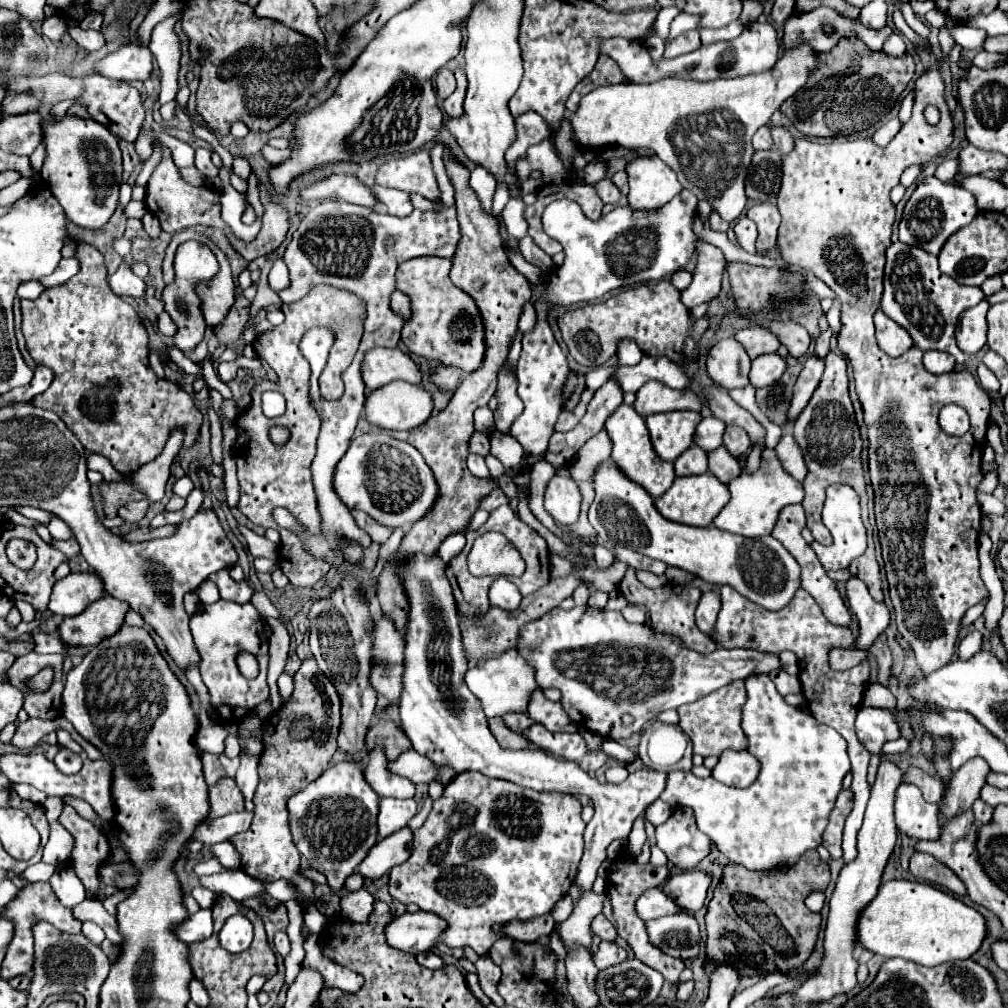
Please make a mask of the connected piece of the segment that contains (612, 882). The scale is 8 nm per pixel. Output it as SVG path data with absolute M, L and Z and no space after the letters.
M621 857L617 861L617 867L609 873L609 897L611 897L611 903L613 903L613 913L615 913L615 921L617 921L617 931L619 935L629 943L631 951L635 953L635 959L647 963L651 969L659 971L663 975L663 979L671 985L677 985L679 983L679 973L685 969L683 961L681 959L673 959L665 953L661 953L657 947L653 947L647 939L647 931L645 931L645 923L635 915L635 899L649 887L659 887L665 883L669 875L669 869L667 867L655 867L651 863L647 865L635 865L633 859L627 859L627 857Z

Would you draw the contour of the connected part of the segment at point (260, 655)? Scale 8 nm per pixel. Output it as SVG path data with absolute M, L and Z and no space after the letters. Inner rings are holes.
M219 599L213 605L201 605L197 607L195 615L191 617L191 633L195 647L201 655L201 677L209 691L209 703L213 709L217 707L229 707L231 711L251 711L255 705L267 701L269 697L269 685L267 685L267 635L263 633L263 621L257 613L257 609L251 603L239 605L225 599ZM239 651L249 651L259 661L259 677L257 679L245 679L237 665L235 655Z

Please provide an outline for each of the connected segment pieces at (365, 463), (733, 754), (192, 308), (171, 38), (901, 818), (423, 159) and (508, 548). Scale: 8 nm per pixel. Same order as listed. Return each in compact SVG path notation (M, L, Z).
M379 431L351 439L347 453L335 467L333 487L349 509L365 511L379 523L395 529L423 519L437 499L435 477L421 453L413 445Z
M747 749L743 751L723 751L717 765L711 771L711 777L723 785L745 789L759 775L759 761Z
M167 285L163 291L165 311L171 315L171 319L177 323L179 333L175 335L175 345L181 351L189 351L197 343L203 341L205 335L205 321L199 311L197 297L189 291L179 291L177 285Z
M181 15L169 17L155 25L151 35L151 53L157 57L157 63L161 67L161 93L159 93L159 105L165 105L175 99L177 93L177 71L179 71L179 37L173 31L173 25L181 19Z
M899 785L897 789L895 823L903 835L915 841L935 841L941 835L939 805L927 803L913 785Z
M417 151L405 159L385 163L377 173L377 185L419 193L427 199L439 199L439 187L431 171L431 159L427 151Z
M483 533L475 539L467 567L475 577L519 577L525 571L519 551L499 533Z

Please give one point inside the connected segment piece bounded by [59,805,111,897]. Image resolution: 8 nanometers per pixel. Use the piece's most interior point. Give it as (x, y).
(91, 849)

